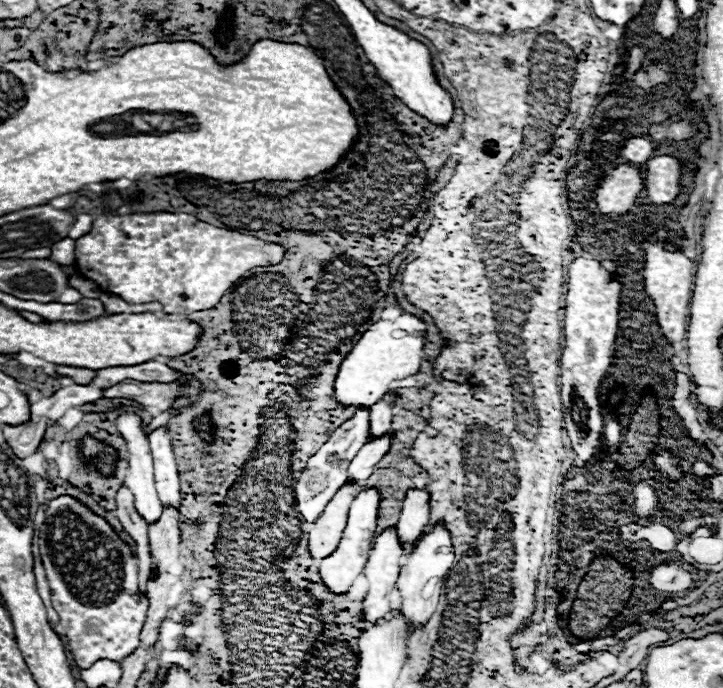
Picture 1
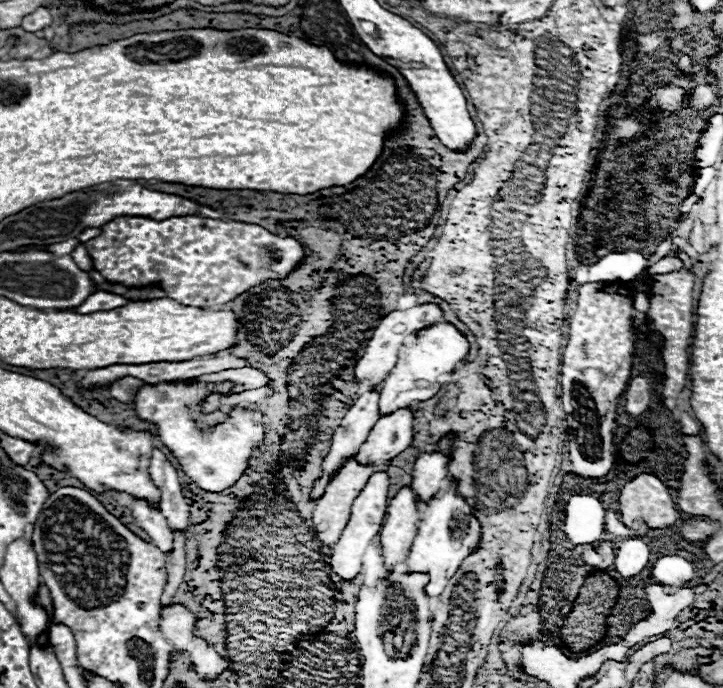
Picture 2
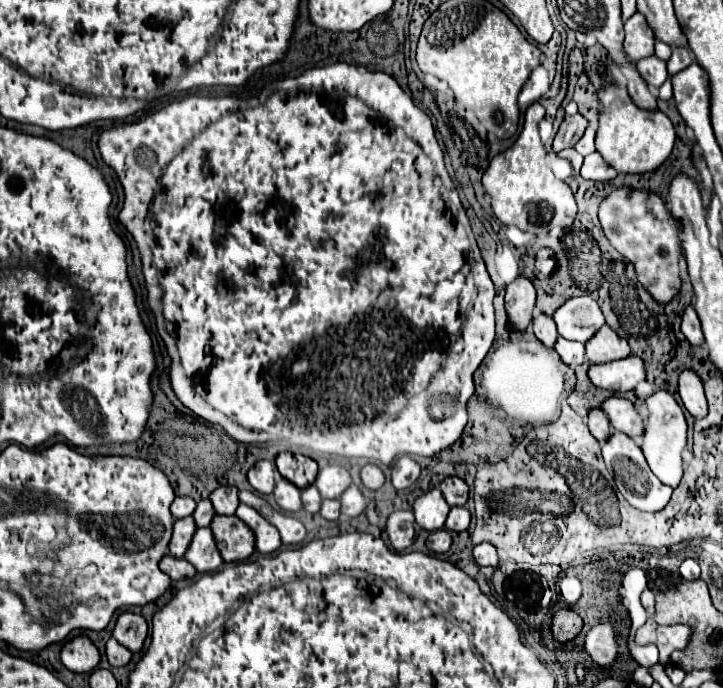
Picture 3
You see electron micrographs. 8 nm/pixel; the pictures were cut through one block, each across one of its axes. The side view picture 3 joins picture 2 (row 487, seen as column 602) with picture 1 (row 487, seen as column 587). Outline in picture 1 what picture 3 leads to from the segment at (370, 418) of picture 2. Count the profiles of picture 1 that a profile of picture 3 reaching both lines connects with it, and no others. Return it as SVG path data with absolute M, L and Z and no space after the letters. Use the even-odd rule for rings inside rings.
M358 408L356 416L344 422L332 436L330 440L308 460L308 466L304 468L298 484L296 484L296 510L302 516L304 522L316 522L316 516L324 512L328 500L344 486L346 482L346 472L348 464L356 456L356 452L366 444L368 440L368 410Z

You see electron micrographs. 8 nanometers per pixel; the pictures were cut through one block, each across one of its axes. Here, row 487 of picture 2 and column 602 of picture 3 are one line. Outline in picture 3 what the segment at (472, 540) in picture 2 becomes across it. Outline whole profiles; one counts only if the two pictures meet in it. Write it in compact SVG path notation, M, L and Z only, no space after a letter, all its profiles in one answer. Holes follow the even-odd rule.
M614 432L608 442L602 446L602 456L604 456L604 462L606 466L612 470L614 474L614 480L616 480L616 486L620 490L620 494L638 510L644 510L644 512L658 512L662 510L668 502L670 502L670 496L672 496L672 488L662 484L654 472L650 470L644 454L642 454L642 448L626 434L622 432Z

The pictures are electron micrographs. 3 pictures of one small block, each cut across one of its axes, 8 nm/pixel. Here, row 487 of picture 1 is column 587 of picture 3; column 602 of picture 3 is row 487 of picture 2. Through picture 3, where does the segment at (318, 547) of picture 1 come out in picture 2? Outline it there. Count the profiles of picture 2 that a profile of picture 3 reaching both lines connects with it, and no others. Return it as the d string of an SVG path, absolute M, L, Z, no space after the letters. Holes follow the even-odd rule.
M350 458L350 460L346 460L346 462L342 464L342 468L332 476L332 480L330 480L330 484L326 486L326 492L322 494L322 498L318 500L316 510L314 510L314 516L312 516L314 532L316 532L316 538L318 538L318 540L322 540L324 544L334 544L334 542L340 538L340 534L342 534L342 530L344 530L344 526L346 526L346 522L348 522L346 516L350 516L350 508L353 501L368 481L368 474L372 474L372 472L374 472L374 466L362 466L355 458Z

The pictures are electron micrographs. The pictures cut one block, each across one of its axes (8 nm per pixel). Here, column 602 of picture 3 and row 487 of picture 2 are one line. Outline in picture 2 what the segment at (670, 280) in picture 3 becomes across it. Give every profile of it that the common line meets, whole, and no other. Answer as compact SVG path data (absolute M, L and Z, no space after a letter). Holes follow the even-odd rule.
M164 380L164 382L154 382L154 384L144 382L144 386L134 392L132 404L134 404L138 418L144 422L150 422L156 428L158 440L172 452L172 456L180 464L182 472L206 492L222 492L222 490L234 486L238 482L238 478L244 474L244 470L248 468L254 446L262 446L264 438L266 438L266 430L264 430L264 422L262 422L264 414L260 410L240 412L240 408L238 408L238 410L230 412L230 416L222 424L216 424L210 428L198 428L196 418L202 414L202 410L200 410L202 402L212 394L220 394L220 392L230 394L230 386L232 386L230 382L208 384L208 382L198 382L198 380L194 380L194 382L186 382L186 380L170 380L168 382L168 380Z

